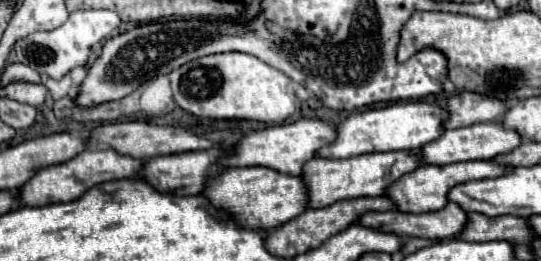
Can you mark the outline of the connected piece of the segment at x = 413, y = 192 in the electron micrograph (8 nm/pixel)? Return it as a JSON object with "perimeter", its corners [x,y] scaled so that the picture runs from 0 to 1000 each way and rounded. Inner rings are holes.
{"perimeter":[[[865,617],[865,625],[828,625],[828,632],[776,632],[769,655],[747,670],[739,693],[732,693],[713,747],[732,770],[736,808],[750,816],[787,816],[787,808],[810,808],[828,778],[828,732],[850,701],[880,693],[880,686],[902,686],[902,678],[924,678],[946,663],[950,640],[924,632],[913,617]]]}

